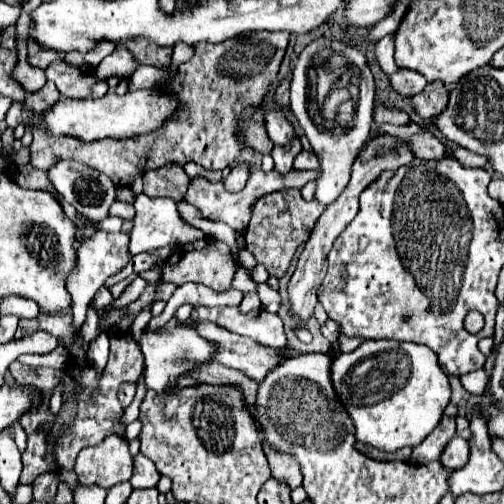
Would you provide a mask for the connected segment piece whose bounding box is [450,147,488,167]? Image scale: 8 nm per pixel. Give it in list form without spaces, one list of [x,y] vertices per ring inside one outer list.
[[[458,147],[456,151],[452,151],[450,153],[454,159],[458,159],[460,163],[464,163],[466,167],[486,167],[488,163],[486,163],[486,157],[482,157],[482,155],[474,155],[472,151],[466,151],[466,149],[462,149],[462,147]]]

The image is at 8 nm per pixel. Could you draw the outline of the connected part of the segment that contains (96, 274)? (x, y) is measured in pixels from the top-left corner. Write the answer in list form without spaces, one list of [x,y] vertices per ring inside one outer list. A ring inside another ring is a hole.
[[[100,231],[78,249],[78,263],[76,263],[74,271],[72,271],[72,275],[68,277],[68,291],[72,293],[72,317],[74,317],[74,327],[76,329],[84,323],[88,303],[94,299],[96,291],[110,277],[120,273],[128,265],[128,261],[132,259],[132,255],[128,251],[128,245],[130,245],[130,235],[128,233],[122,233],[122,231],[120,233]]]

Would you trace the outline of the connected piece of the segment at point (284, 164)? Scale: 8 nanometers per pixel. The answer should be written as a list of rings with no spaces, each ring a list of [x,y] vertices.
[[[298,137],[286,147],[274,147],[274,151],[272,151],[272,159],[276,163],[274,169],[282,171],[284,175],[286,175],[286,171],[292,171],[292,161],[300,151],[302,151],[302,145],[300,145]]]

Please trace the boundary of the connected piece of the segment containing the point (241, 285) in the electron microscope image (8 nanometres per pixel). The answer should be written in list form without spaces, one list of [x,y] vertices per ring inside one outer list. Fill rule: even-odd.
[[[238,269],[238,273],[236,273],[236,279],[234,279],[234,285],[232,285],[234,289],[238,289],[238,291],[242,291],[242,293],[248,293],[248,291],[256,291],[256,285],[254,285],[254,281],[244,273],[244,269]]]

